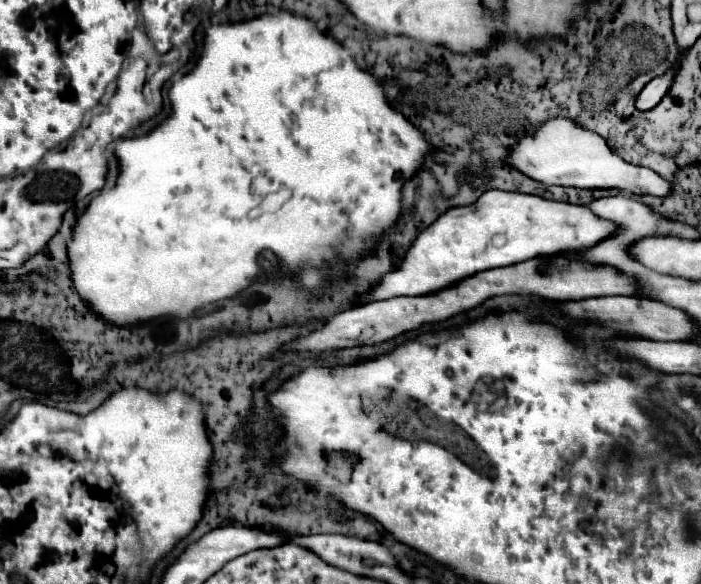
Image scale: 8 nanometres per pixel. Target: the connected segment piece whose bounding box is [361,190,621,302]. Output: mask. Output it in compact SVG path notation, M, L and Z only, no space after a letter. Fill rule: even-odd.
M489 190L485 192L475 204L449 208L441 214L429 228L417 234L417 240L407 250L401 266L385 278L361 298L361 302L371 300L387 300L393 296L427 296L429 292L437 292L437 288L445 288L445 284L453 284L453 280L465 280L465 276L475 276L477 272L485 272L499 266L519 264L539 254L561 254L561 252L581 252L591 248L611 236L615 236L621 228L611 220L599 218L587 206L575 206L567 202L545 200L531 194L521 192L503 192L503 190Z

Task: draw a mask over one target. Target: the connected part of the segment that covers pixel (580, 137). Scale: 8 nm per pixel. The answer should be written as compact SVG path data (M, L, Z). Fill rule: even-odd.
M569 118L549 120L533 136L525 136L509 156L509 164L523 174L527 174L533 180L555 184L555 186L575 186L575 188L619 188L627 194L649 194L657 198L665 198L673 194L673 184L665 178L661 178L657 172L633 166L625 160L621 160L613 150L607 146L607 142L579 124L575 124Z

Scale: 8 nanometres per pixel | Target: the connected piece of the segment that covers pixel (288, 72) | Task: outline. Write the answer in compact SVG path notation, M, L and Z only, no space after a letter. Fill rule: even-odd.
M271 8L269 12L265 12L263 16L257 16L253 20L245 20L241 24L213 24L207 28L205 32L205 46L203 46L203 54L199 56L195 68L187 74L183 74L175 84L173 88L169 90L169 100L171 100L171 116L159 124L155 130L151 130L149 134L143 134L143 136L135 136L135 138L129 138L129 140L117 140L115 142L115 158L119 160L119 176L115 180L115 186L109 190L109 192L103 192L99 196L95 196L89 206L85 208L85 212L75 220L75 228L73 228L73 234L71 234L71 240L67 242L67 256L69 256L69 270L71 270L71 280L73 280L73 286L77 286L77 294L81 296L81 300L89 300L89 304L93 304L93 312L97 312L97 316L101 316L101 320L109 320L109 324L121 324L125 328L135 328L137 324L145 324L147 320L153 320L153 318L159 318L159 316L177 316L177 318L185 318L185 316L193 316L199 308L203 308L205 304L211 304L211 302L219 302L223 298L239 298L247 288L251 288L259 278L271 278L271 274L267 274L263 268L258 264L258 257L263 250L271 250L277 258L277 274L283 276L283 278L289 278L289 280L297 280L303 290L311 296L317 296L321 298L327 290L327 286L331 282L347 282L349 280L349 272L345 272L347 268L347 262L341 262L343 260L363 260L365 256L373 256L375 254L375 248L379 244L379 240L383 238L383 234L391 232L395 226L397 226L397 220L401 218L403 214L403 186L407 180L411 180L421 168L423 168L423 162L427 158L427 154L433 152L433 146L425 140L423 132L419 132L413 122L405 120L405 116L401 112L397 112L395 108L391 108L389 100L387 100L387 94L385 94L385 86L369 72L361 70L357 64L355 64L355 58L351 56L351 52L337 40L333 40L333 36L321 32L317 28L317 24L313 24L313 20L305 18L305 16L297 16L297 14L291 14L289 10L281 10L281 8Z

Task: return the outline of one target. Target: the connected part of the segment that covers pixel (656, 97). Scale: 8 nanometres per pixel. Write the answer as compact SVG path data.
M669 72L669 74L665 74L665 76L659 76L659 78L653 78L653 80L641 90L641 94L637 96L635 108L637 108L637 110L651 110L651 108L655 108L655 106L661 102L661 98L667 94L667 90L669 90L669 86L671 86L671 80L673 80L673 72Z

